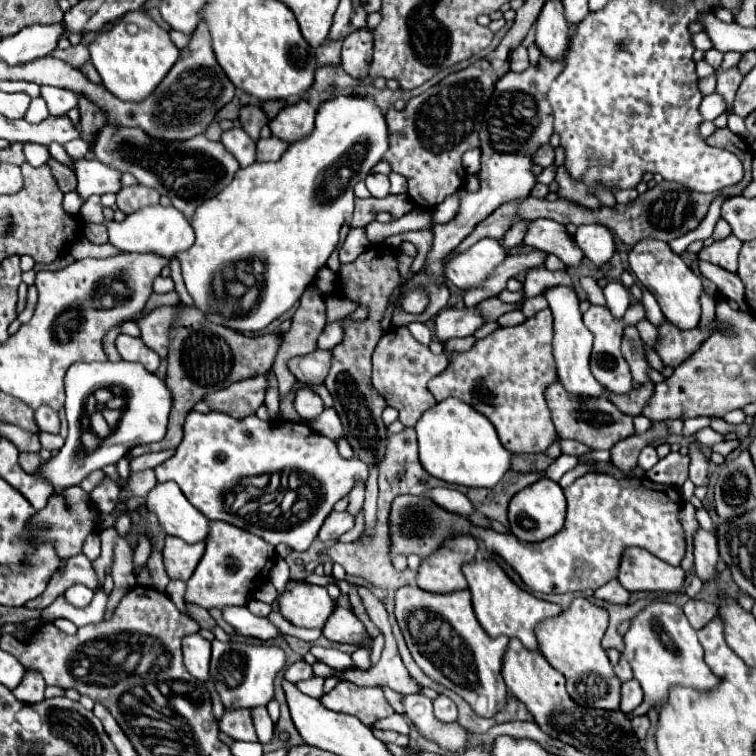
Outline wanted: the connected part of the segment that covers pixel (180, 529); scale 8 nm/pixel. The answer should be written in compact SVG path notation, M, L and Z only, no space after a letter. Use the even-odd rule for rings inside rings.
M157 483L147 495L145 495L147 507L153 515L157 515L161 527L165 533L185 539L187 543L207 541L209 523L207 517L201 515L187 499L181 495L181 489L177 483Z

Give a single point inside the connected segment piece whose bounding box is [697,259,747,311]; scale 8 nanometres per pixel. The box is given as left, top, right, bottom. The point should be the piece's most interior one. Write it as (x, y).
(729, 284)

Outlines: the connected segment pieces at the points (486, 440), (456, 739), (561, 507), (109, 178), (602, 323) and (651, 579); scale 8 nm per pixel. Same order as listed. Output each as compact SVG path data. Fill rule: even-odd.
M449 397L425 411L419 419L419 429L415 425L415 431L421 465L437 479L453 485L493 489L511 471L513 453L505 451L491 421L459 399Z
M401 695L405 715L411 719L415 729L429 741L437 743L441 749L457 753L461 749L467 749L471 737L475 735L473 731L461 727L457 721L455 723L441 723L433 715L433 703L425 695Z
M541 477L537 483L533 483L533 485L525 487L523 491L519 491L509 503L511 531L521 541L539 543L545 537L557 535L565 525L565 517L567 517L567 501L565 501L563 489L559 487L559 483L555 483L547 477Z
M71 159L71 165L77 177L77 193L83 199L87 199L89 195L117 193L121 189L121 173L103 165L97 159Z
M635 301L629 305L629 309L625 311L625 315L621 319L615 319L611 315L611 311L603 305L591 305L585 313L583 313L583 323L587 325L587 329L595 335L595 341L593 341L593 351L591 351L591 371L593 371L593 377L607 389L611 389L613 393L619 393L619 395L627 395L629 391L633 391L633 377L631 377L631 371L629 371L629 365L625 361L625 357L621 355L621 337L623 337L623 331L625 327L629 325L637 325L639 321L647 319L645 315L645 307Z
M629 547L623 553L617 579L627 591L681 591L685 585L685 571L673 567L641 547Z

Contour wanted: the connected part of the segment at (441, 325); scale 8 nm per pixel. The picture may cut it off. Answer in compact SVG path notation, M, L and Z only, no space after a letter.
M473 307L465 309L443 309L435 317L435 341L449 341L453 337L469 337L483 325L479 311Z

